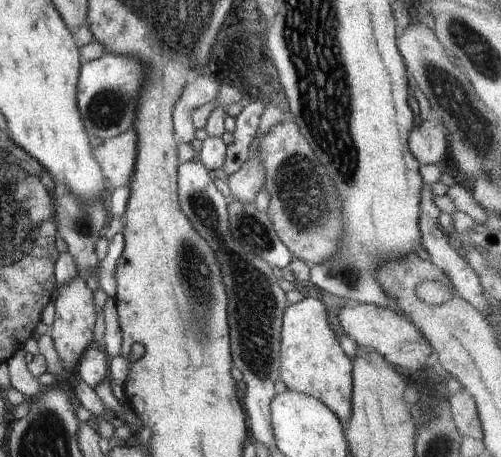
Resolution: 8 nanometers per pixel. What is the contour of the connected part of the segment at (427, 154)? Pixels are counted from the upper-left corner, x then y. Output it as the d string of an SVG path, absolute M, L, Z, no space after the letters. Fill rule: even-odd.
M423 120L410 130L408 146L420 164L439 164L445 158L446 137L446 128L442 122Z

